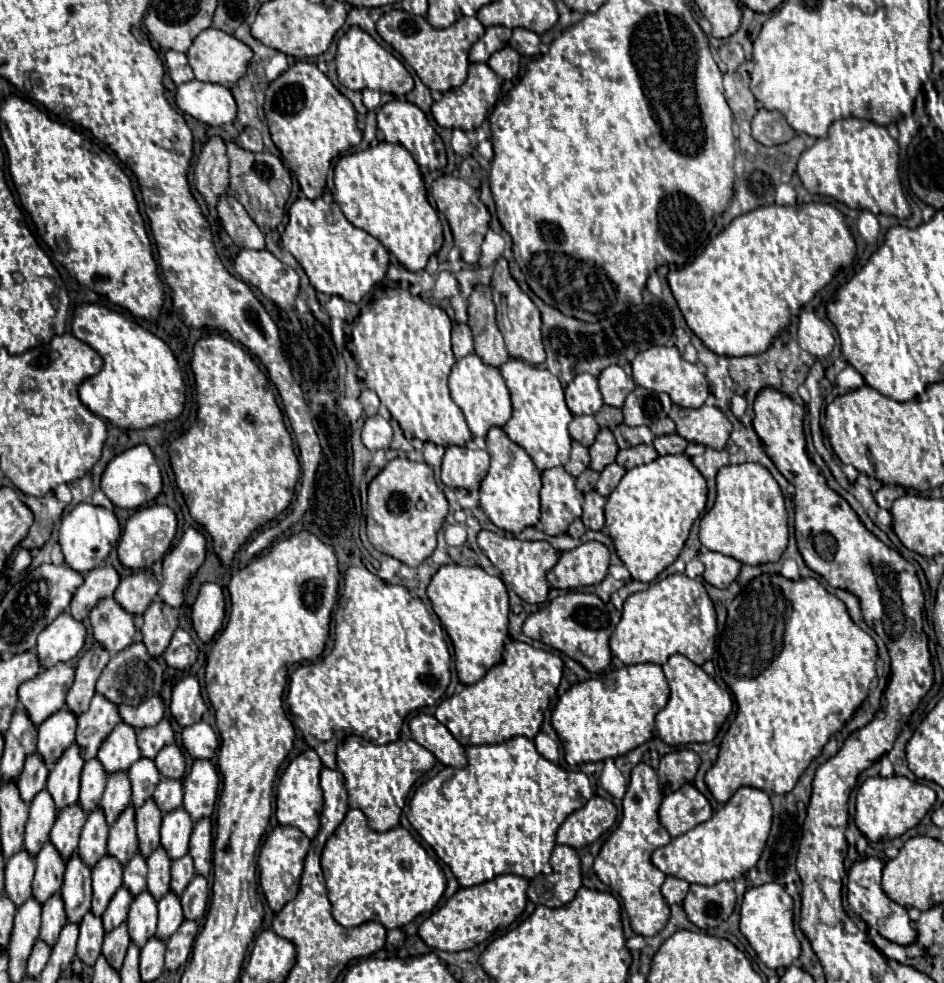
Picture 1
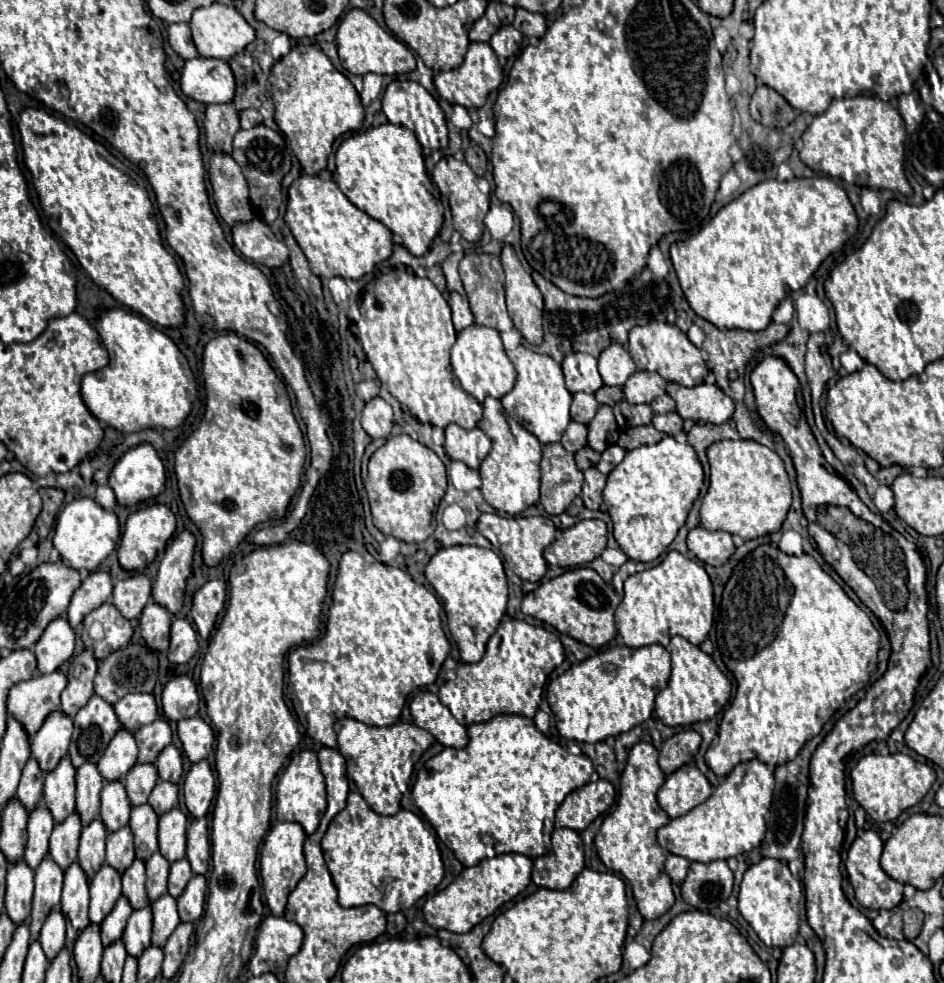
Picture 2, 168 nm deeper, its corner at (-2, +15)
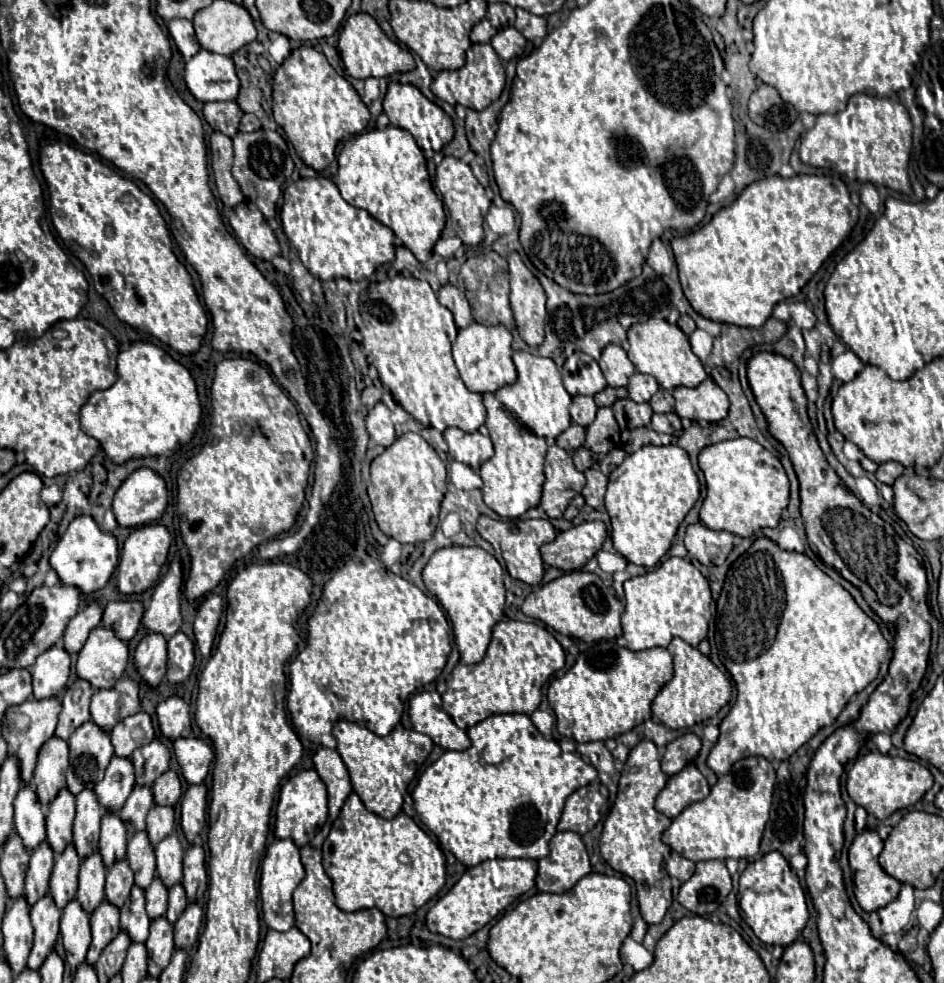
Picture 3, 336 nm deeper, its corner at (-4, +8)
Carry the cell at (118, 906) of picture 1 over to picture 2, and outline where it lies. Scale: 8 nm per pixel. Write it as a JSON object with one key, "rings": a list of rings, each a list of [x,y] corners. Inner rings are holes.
{"rings":[[[119,897],[119,901],[115,903],[115,909],[111,909],[111,913],[103,919],[101,923],[101,939],[103,939],[103,945],[109,945],[113,943],[115,939],[119,939],[123,935],[123,929],[125,929],[125,923],[131,915],[131,903],[127,901],[127,897]]]}

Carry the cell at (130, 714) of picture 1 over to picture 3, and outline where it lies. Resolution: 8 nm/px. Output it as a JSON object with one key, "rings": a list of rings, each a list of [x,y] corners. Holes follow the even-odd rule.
{"rings":[[[137,712],[125,720],[121,720],[111,730],[111,744],[115,748],[115,756],[129,758],[135,748],[149,744],[155,738],[155,730],[149,714]]]}

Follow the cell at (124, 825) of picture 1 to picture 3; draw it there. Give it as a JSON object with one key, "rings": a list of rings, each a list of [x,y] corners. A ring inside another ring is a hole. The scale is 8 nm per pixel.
{"rings":[[[125,860],[117,862],[109,872],[107,872],[107,882],[105,882],[105,900],[109,904],[121,908],[125,900],[129,898],[129,892],[133,888],[133,872]]]}

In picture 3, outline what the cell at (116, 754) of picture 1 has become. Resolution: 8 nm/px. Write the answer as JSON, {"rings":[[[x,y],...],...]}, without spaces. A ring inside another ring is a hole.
{"rings":[[[113,756],[107,770],[105,780],[101,780],[93,792],[97,792],[97,802],[109,812],[119,812],[133,792],[135,786],[135,770],[129,758]]]}

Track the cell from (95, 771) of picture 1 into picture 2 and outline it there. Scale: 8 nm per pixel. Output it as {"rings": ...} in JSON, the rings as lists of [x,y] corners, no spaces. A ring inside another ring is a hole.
{"rings":[[[85,761],[77,769],[77,811],[83,825],[93,821],[99,815],[99,793],[103,787],[103,777],[97,769],[97,763]]]}

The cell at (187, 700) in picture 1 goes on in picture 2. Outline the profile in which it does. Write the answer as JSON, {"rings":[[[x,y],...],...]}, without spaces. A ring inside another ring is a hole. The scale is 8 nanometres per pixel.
{"rings":[[[189,675],[173,677],[163,689],[161,703],[167,719],[179,721],[185,717],[195,717],[199,711],[199,693],[195,681]]]}

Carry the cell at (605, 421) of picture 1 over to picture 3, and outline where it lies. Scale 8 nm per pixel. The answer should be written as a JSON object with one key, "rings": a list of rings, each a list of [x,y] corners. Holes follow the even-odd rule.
{"rings":[[[607,386],[603,392],[599,392],[599,394],[595,396],[595,402],[597,402],[599,406],[613,406],[613,402],[615,402],[615,400],[627,397],[628,392],[626,387],[613,388],[611,386]]]}

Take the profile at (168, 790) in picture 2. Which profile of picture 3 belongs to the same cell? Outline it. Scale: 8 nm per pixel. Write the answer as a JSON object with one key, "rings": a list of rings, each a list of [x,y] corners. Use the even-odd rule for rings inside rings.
{"rings":[[[155,804],[147,814],[147,830],[145,830],[151,846],[157,846],[165,836],[169,836],[173,832],[173,824],[175,824],[173,808]]]}

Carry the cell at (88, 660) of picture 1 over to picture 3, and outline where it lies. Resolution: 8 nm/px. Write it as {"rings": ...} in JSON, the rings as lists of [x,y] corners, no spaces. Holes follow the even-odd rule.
{"rings":[[[77,680],[73,686],[67,688],[63,702],[61,702],[63,708],[59,714],[59,724],[55,730],[57,738],[69,740],[69,736],[75,732],[75,728],[85,724],[85,720],[91,720],[91,714],[89,714],[91,694],[93,694],[93,688],[85,680]]]}

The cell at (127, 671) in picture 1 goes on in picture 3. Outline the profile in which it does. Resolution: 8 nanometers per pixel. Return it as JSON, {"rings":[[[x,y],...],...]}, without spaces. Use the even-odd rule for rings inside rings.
{"rings":[[[123,678],[111,690],[97,690],[91,698],[89,712],[91,712],[91,720],[99,728],[111,732],[117,720],[125,720],[125,716],[139,712],[137,684],[131,678]]]}

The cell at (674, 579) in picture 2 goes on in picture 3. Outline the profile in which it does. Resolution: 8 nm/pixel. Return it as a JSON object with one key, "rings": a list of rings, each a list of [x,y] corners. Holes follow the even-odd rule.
{"rings":[[[669,558],[653,572],[631,578],[625,584],[625,612],[621,616],[627,648],[637,652],[667,646],[675,636],[697,646],[707,636],[711,620],[711,590],[707,578],[683,558]]]}

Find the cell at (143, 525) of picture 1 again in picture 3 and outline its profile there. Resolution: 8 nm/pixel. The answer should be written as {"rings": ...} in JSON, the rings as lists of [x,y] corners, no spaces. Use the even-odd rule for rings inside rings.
{"rings":[[[149,524],[149,526],[135,528],[129,534],[129,538],[125,540],[123,550],[121,550],[121,560],[117,566],[117,588],[119,588],[119,592],[129,596],[129,594],[141,594],[141,592],[149,590],[161,574],[161,566],[167,560],[169,544],[171,544],[171,536],[169,536],[165,526]]]}

